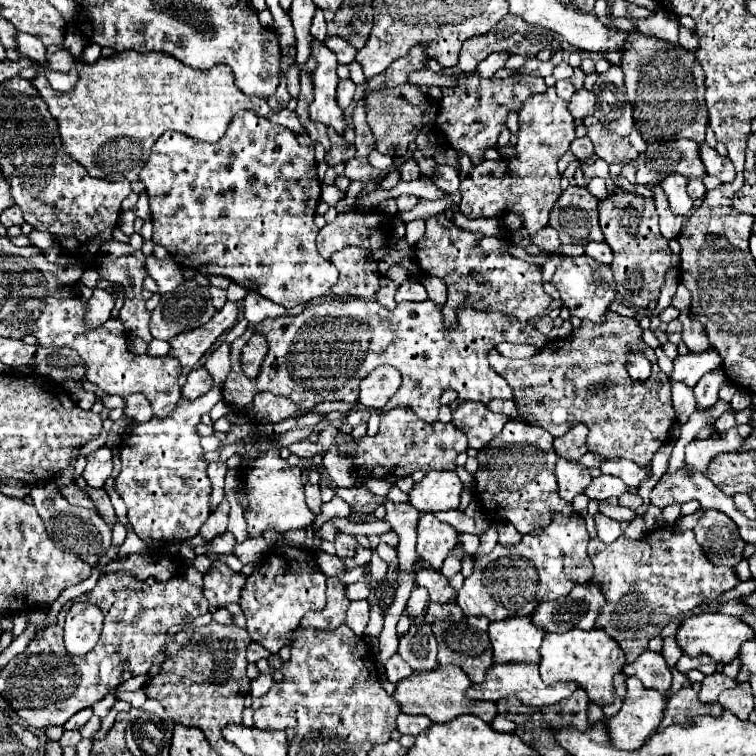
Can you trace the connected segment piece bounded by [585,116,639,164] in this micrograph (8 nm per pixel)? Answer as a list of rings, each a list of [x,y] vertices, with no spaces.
[[[595,116],[585,118],[585,128],[587,128],[587,136],[591,138],[593,148],[595,148],[593,154],[597,158],[605,160],[607,164],[627,164],[639,156],[639,152],[631,146],[629,138],[623,138],[623,136],[611,132]]]

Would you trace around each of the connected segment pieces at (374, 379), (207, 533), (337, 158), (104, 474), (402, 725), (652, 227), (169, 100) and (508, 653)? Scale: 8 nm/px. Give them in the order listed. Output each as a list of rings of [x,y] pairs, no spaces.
[[[391,366],[375,368],[359,388],[359,402],[367,408],[383,408],[385,402],[399,390],[401,376],[399,370]]]
[[[223,500],[217,506],[217,510],[207,518],[207,522],[203,524],[199,534],[205,540],[213,540],[217,534],[223,534],[227,530],[227,514],[229,514],[229,506],[227,506],[227,500]]]
[[[329,128],[329,140],[331,140],[331,148],[325,154],[325,162],[329,166],[337,166],[355,156],[355,146],[349,144],[343,136],[337,136],[333,128]]]
[[[103,446],[87,456],[87,468],[83,472],[83,478],[91,488],[103,488],[105,480],[111,476],[111,470],[113,470],[111,450]]]
[[[401,714],[397,718],[397,730],[401,734],[411,734],[417,736],[421,730],[425,730],[427,726],[431,726],[431,720],[427,716],[409,716],[409,714]]]
[[[619,188],[615,196],[607,196],[599,202],[601,230],[605,234],[605,242],[615,254],[611,270],[615,274],[617,292],[633,308],[647,308],[649,302],[659,298],[665,274],[671,268],[669,240],[659,232],[657,218],[653,198],[643,198]]]
[[[125,50],[115,56],[101,56],[95,64],[79,62],[77,72],[79,78],[69,92],[53,90],[43,72],[31,84],[57,120],[63,150],[83,164],[93,178],[133,182],[139,178],[151,146],[163,132],[175,130],[201,142],[217,142],[225,134],[231,118],[245,108],[293,132],[303,132],[295,112],[271,112],[265,98],[243,94],[225,64],[209,70],[193,70],[167,54]]]
[[[511,617],[505,620],[490,622],[489,640],[493,646],[493,662],[539,662],[539,646],[545,632],[531,622],[531,617]]]

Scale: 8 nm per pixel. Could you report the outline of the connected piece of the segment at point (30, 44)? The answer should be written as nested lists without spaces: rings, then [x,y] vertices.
[[[17,30],[17,50],[23,56],[27,56],[27,58],[31,58],[31,60],[41,64],[41,52],[45,52],[45,46],[35,36]]]

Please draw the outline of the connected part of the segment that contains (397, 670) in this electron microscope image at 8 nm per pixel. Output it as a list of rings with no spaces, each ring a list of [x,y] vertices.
[[[393,654],[393,656],[385,662],[385,668],[387,668],[387,680],[393,682],[393,684],[397,684],[399,680],[409,678],[409,676],[413,674],[411,666],[409,666],[399,654]]]

